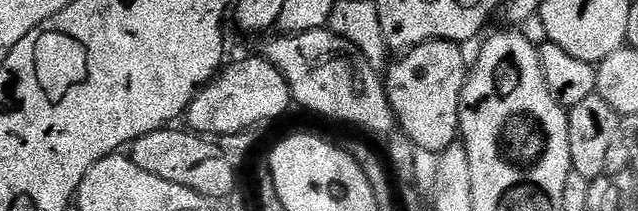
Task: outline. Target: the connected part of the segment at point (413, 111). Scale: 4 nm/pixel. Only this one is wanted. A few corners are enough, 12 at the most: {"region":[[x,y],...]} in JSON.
{"region":[[422,42],[385,70],[398,129],[437,156],[459,138],[469,58]]}

